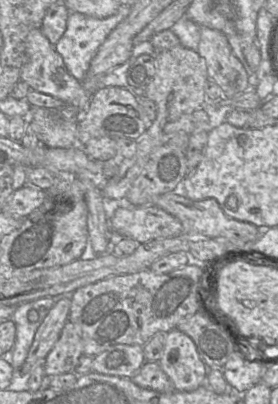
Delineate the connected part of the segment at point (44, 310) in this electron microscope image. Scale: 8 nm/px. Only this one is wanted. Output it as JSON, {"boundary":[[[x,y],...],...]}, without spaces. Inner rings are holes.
{"boundary":[[[44,297],[16,308],[11,318],[16,326],[16,339],[13,348],[4,356],[16,371],[24,364],[38,328],[58,298]]]}

